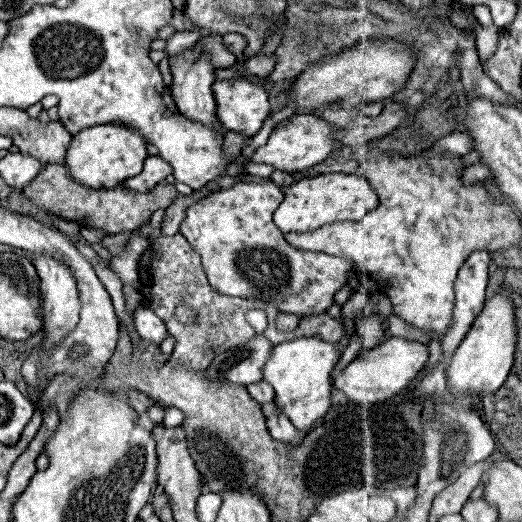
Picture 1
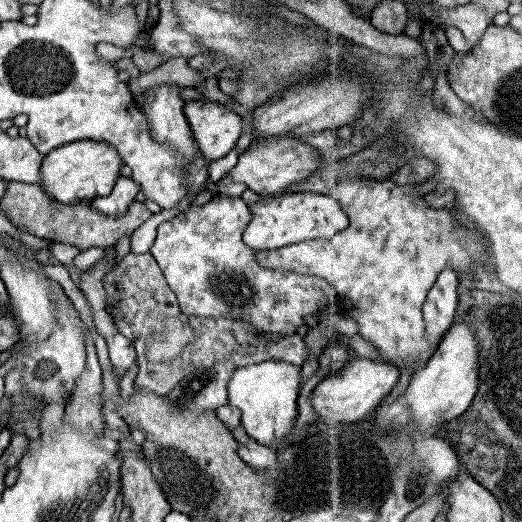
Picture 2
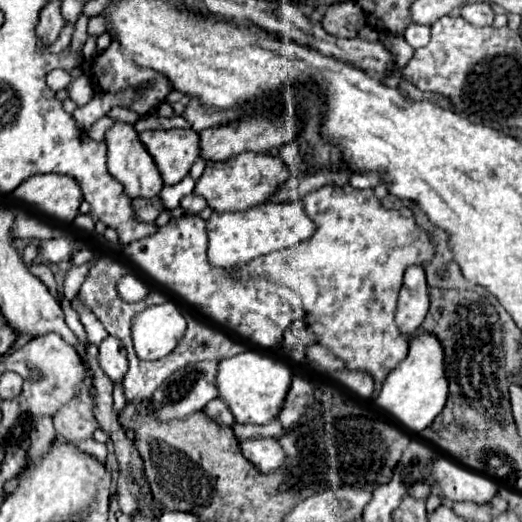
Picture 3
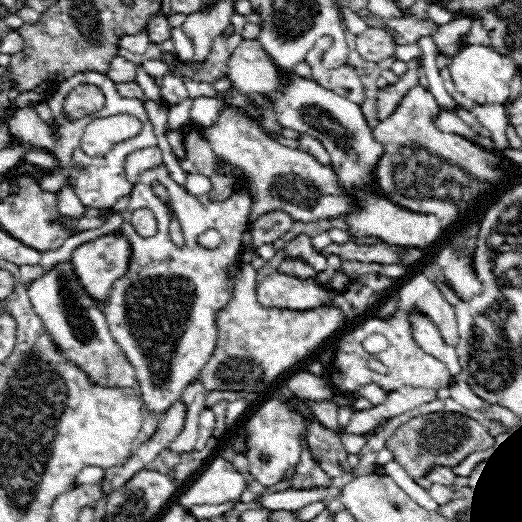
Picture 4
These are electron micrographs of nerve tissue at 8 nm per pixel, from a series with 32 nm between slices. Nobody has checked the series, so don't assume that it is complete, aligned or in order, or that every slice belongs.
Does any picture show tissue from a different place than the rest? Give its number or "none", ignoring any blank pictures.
4

